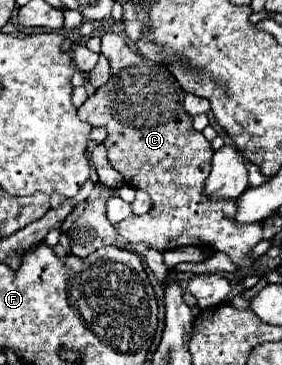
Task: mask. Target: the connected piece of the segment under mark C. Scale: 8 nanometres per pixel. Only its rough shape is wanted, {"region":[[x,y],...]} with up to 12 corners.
{"region":[[101,36],[111,78],[79,118],[153,200],[117,224],[159,252],[209,246],[239,270],[261,224],[203,184],[213,150],[161,64]]}

